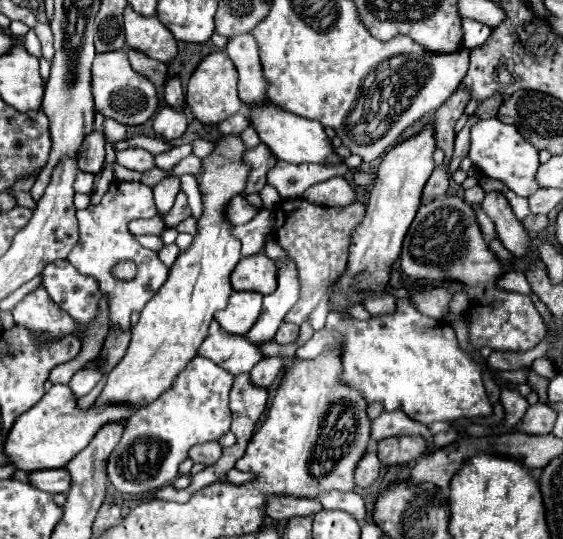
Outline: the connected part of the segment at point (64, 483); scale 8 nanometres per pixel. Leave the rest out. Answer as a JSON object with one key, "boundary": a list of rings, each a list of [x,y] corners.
{"boundary":[[[64,467],[36,471],[28,475],[28,483],[32,483],[34,487],[40,487],[46,493],[68,493],[70,473]]]}

